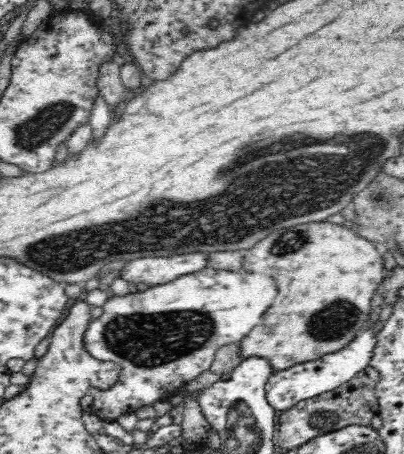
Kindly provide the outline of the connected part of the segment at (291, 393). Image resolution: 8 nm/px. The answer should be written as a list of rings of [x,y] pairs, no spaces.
[[[379,326],[357,333],[343,349],[337,353],[327,353],[327,357],[319,357],[307,363],[293,365],[289,369],[275,371],[266,385],[266,397],[273,409],[288,410],[298,401],[309,400],[319,394],[330,392],[347,383],[357,372],[370,365],[372,349],[375,347],[376,331]]]

